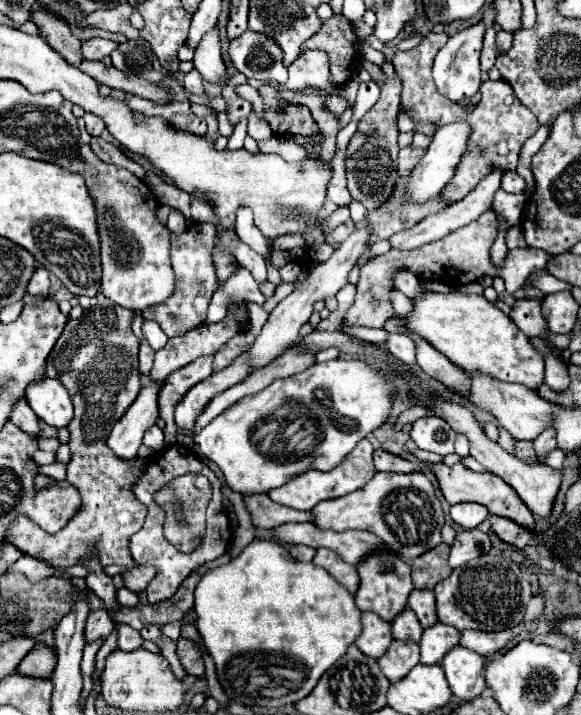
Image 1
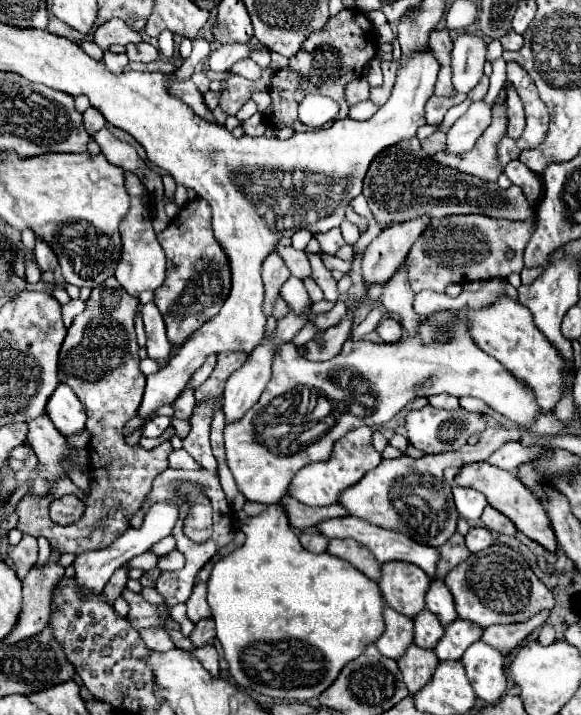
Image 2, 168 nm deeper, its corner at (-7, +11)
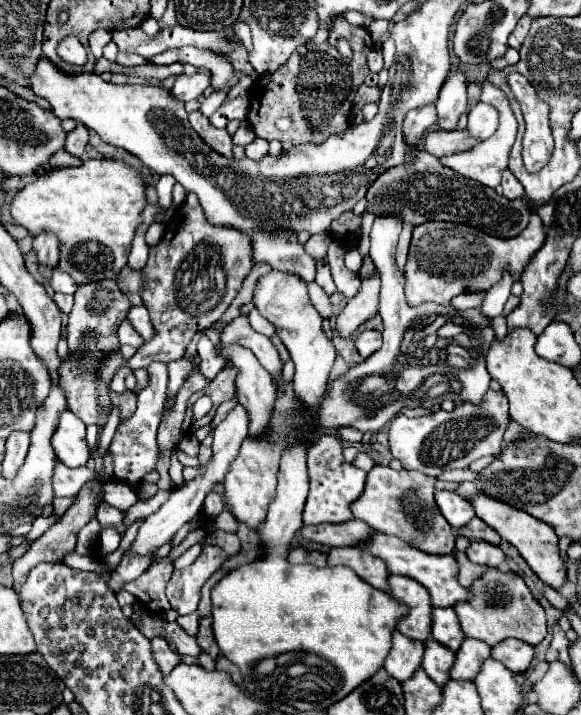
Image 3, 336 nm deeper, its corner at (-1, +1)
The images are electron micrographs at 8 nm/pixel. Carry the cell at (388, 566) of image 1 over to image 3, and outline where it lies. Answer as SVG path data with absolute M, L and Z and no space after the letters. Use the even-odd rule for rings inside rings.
M389 575L387 583L389 583L389 595L395 601L409 607L409 613L397 621L397 631L419 641L429 639L431 637L429 611L433 605L429 601L429 593L425 591L425 587L403 575Z

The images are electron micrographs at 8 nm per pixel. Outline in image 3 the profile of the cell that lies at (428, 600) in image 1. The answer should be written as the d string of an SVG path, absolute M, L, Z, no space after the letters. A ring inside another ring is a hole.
M433 607L431 613L433 625L431 625L431 635L433 639L437 639L439 643L445 643L445 647L457 651L457 647L461 645L461 639L465 639L457 615L451 607Z

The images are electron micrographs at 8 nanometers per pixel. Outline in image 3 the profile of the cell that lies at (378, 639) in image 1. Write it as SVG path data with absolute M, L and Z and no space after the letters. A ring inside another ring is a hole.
M395 631L393 633L393 647L391 647L389 655L385 657L383 667L395 679L405 681L421 665L421 651L423 651L421 641L409 639L409 637L401 635L399 631Z

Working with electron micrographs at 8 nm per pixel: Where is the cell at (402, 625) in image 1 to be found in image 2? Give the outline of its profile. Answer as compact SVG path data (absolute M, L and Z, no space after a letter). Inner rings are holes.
M425 609L413 619L413 623L415 623L415 645L423 649L435 649L435 645L443 637L443 625L439 623L439 619Z

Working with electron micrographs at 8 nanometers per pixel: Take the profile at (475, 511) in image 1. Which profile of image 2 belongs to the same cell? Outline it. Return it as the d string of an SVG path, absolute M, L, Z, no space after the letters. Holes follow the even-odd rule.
M453 487L453 499L459 515L467 521L479 521L483 509L487 507L485 495L475 491L475 489L465 489L465 487Z

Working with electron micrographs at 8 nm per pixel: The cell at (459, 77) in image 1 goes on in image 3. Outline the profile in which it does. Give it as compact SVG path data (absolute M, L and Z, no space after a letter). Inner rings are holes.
M453 71L435 103L439 113L439 127L449 131L455 129L459 115L467 109L467 77L463 71Z

